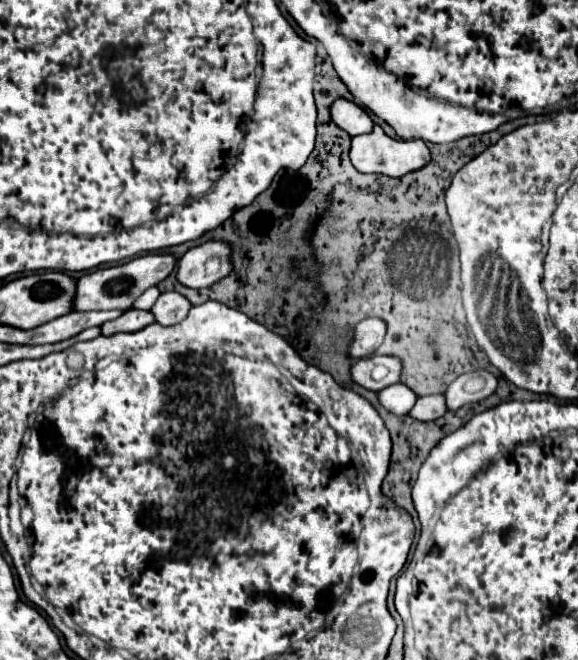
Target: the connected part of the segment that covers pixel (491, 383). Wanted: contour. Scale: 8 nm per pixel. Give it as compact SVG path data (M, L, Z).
M473 371L459 375L459 379L455 379L445 391L445 405L449 407L449 411L457 411L467 403L489 397L495 387L497 379L489 371Z

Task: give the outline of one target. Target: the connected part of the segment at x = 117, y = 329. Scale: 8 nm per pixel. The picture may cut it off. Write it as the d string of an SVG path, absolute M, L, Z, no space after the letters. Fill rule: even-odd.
M127 311L123 313L119 319L115 321L105 321L101 325L101 333L103 335L115 335L115 333L135 333L137 329L143 329L147 325L153 323L153 315L151 311Z

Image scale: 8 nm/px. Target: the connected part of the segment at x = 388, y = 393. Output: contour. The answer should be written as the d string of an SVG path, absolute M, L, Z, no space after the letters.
M395 383L379 391L379 403L393 415L407 415L415 401L417 395L413 395L409 387L401 387L401 383Z

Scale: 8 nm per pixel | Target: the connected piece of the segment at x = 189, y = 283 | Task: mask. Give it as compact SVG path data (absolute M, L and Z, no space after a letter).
M209 241L189 249L179 259L177 281L191 289L205 289L231 271L231 245L223 241Z

